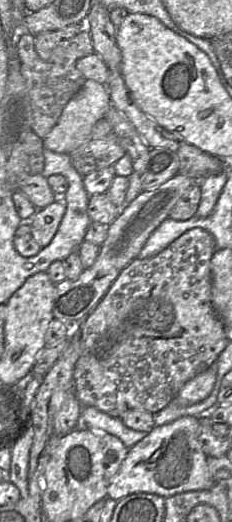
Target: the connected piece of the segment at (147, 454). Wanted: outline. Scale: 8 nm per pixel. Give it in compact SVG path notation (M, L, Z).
M183 416L171 423L154 426L145 438L129 448L126 458L108 487L107 498L119 501L135 493L150 493L167 498L178 493L211 489L216 481L209 471L207 455L197 440L198 425L198 416Z

